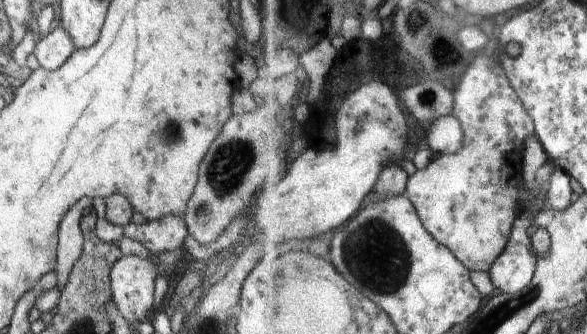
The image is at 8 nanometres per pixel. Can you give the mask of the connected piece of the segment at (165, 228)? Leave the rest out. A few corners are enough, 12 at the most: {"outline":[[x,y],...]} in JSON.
{"outline":[[172,215],[122,234],[155,256],[183,249],[189,237],[183,220]]}

